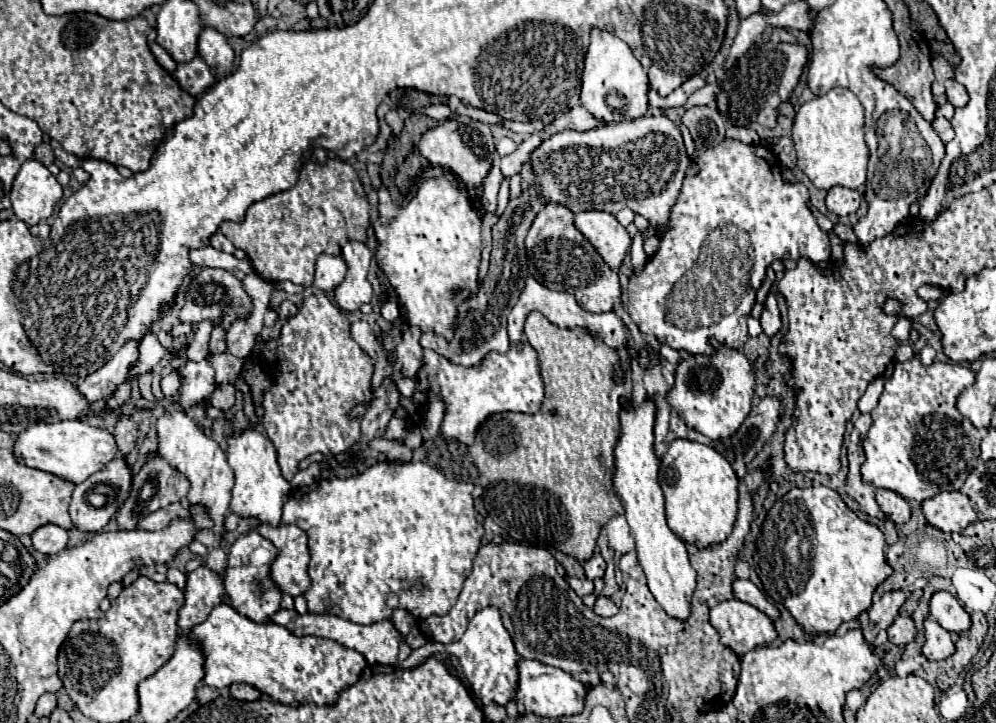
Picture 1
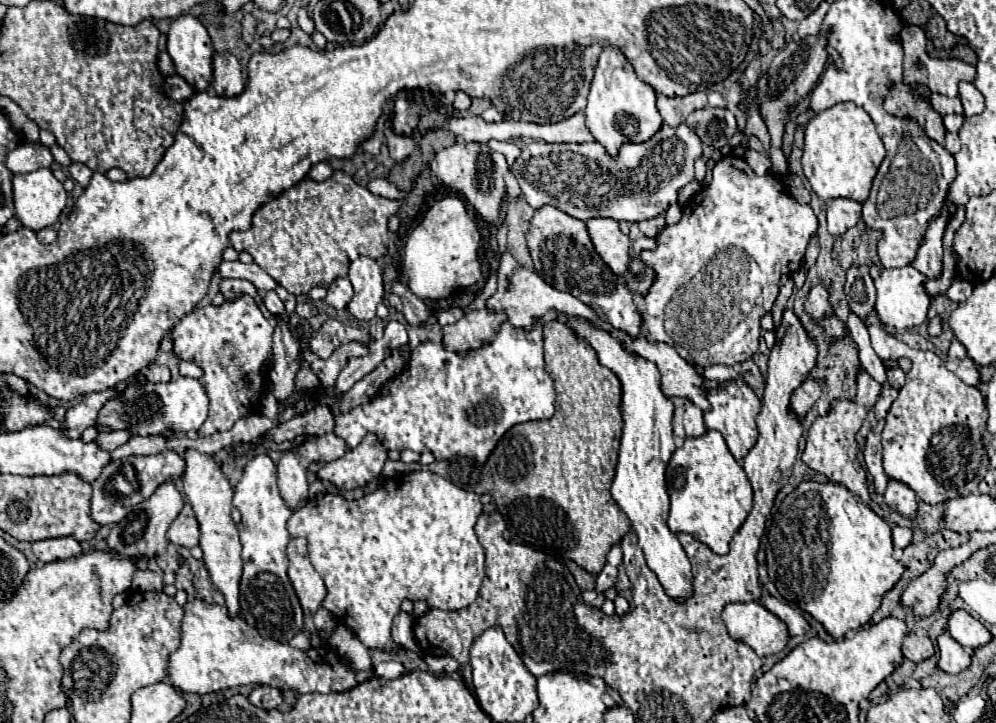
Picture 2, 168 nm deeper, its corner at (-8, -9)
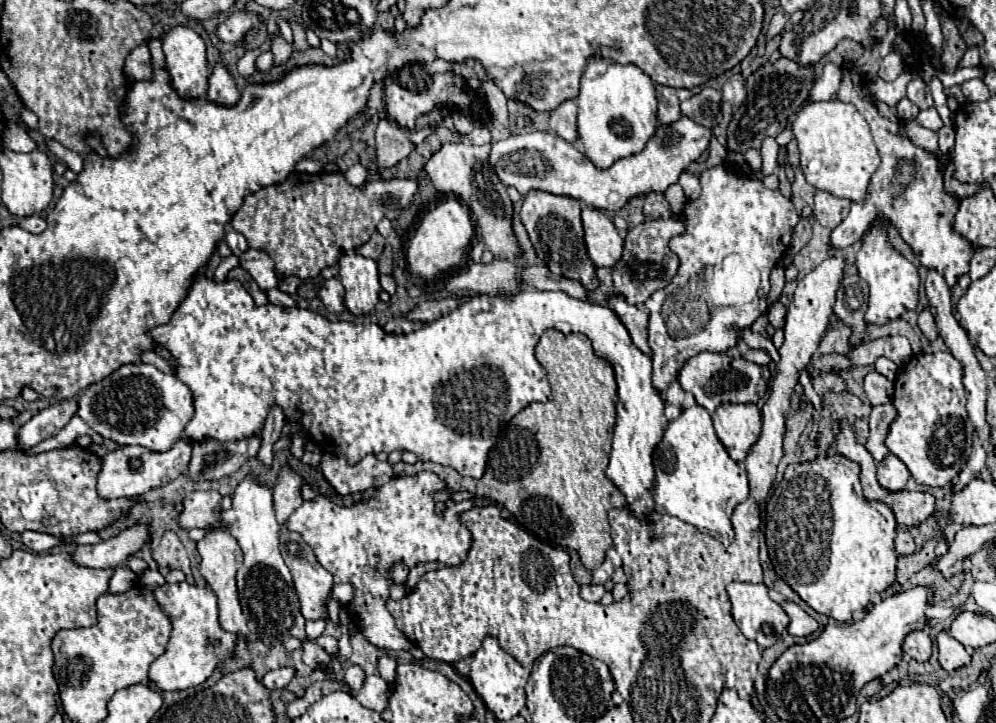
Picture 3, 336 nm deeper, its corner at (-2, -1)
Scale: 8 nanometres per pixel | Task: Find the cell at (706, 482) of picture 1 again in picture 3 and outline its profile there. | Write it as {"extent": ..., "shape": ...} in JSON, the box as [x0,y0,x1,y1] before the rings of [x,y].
{"extent":[650,404,748,546],"shape":[[[696,404],[692,408],[682,410],[682,414],[676,420],[670,420],[664,428],[662,440],[654,448],[652,462],[654,462],[654,472],[656,472],[654,486],[650,490],[650,494],[654,498],[654,510],[660,514],[676,516],[676,518],[696,526],[702,534],[708,534],[708,536],[720,540],[724,546],[728,546],[734,538],[730,518],[732,518],[734,508],[748,498],[748,478],[746,478],[746,470],[740,468],[740,464],[736,464],[728,456],[726,448],[718,440],[708,410],[704,410],[702,406]]]}

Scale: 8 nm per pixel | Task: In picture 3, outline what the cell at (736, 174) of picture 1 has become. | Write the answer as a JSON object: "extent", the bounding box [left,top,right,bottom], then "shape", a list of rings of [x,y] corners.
{"extent":[646,166,800,392],"shape":[[[726,166],[704,170],[700,174],[700,186],[702,192],[698,200],[688,202],[684,208],[686,232],[670,240],[670,250],[680,258],[678,274],[664,290],[654,292],[646,300],[650,314],[648,342],[654,362],[652,386],[656,386],[656,392],[668,390],[668,386],[678,378],[680,366],[684,366],[692,356],[700,352],[726,352],[736,346],[740,340],[738,330],[752,326],[754,320],[768,310],[766,296],[770,290],[770,270],[788,250],[792,230],[800,220],[792,200],[784,198],[780,190],[770,190],[760,180],[738,176],[736,172],[726,170]]]}

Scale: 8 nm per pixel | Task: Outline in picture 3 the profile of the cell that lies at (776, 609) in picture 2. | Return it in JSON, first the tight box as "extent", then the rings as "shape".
{"extent":[780,602,818,636],"shape":[[[780,602],[780,604],[786,610],[786,614],[790,616],[788,632],[792,636],[810,636],[818,630],[818,622],[812,616],[808,616],[798,604],[794,604],[794,602]]]}

